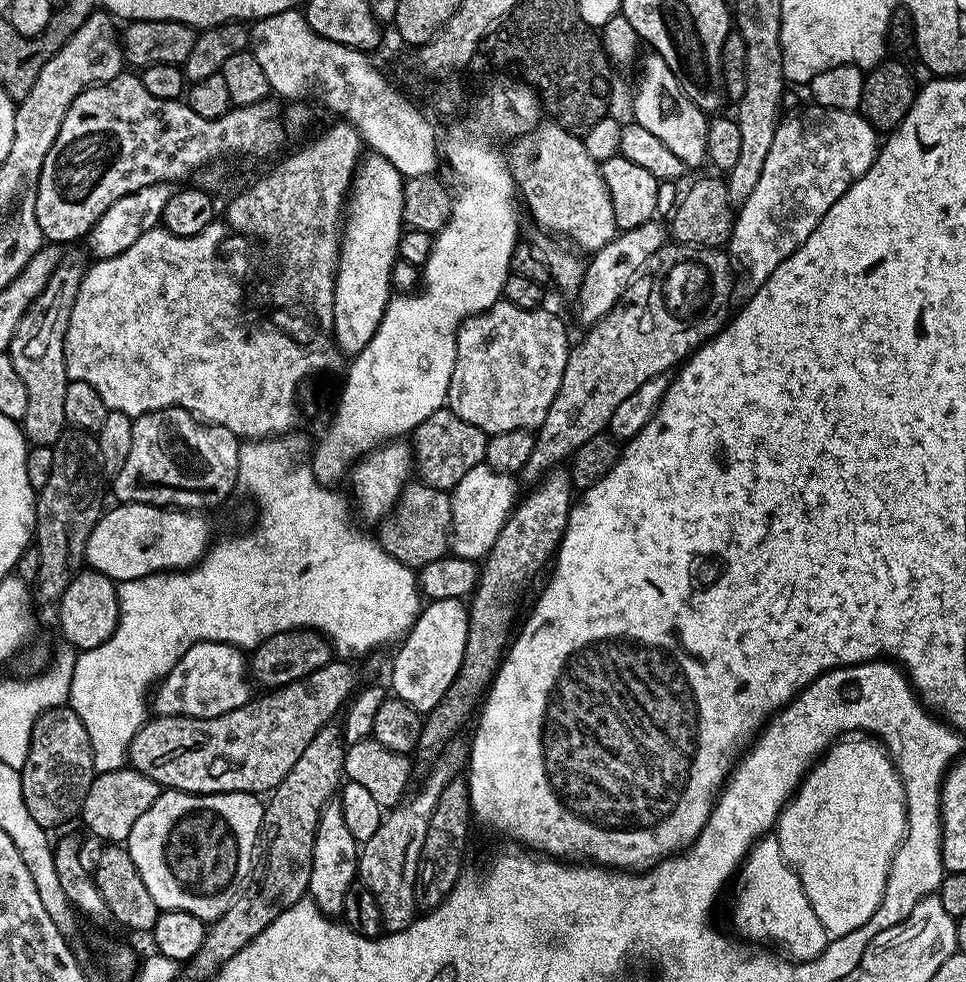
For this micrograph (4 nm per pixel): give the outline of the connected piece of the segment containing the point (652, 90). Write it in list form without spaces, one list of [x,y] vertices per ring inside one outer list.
[[[655,54],[640,64],[640,81],[636,84],[636,93],[632,96],[631,119],[637,124],[646,126],[654,138],[659,138],[689,169],[696,168],[707,161],[706,130],[709,117],[682,90],[678,78]]]

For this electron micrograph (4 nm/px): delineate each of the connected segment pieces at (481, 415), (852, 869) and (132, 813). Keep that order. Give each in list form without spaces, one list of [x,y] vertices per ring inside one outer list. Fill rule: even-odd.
[[[497,302],[493,308],[487,308],[484,312],[470,317],[470,319],[460,325],[456,335],[454,374],[450,374],[450,386],[448,387],[448,398],[446,401],[447,407],[451,408],[454,414],[458,414],[458,418],[478,426],[478,430],[482,430],[485,434],[505,432],[506,430],[522,430],[523,428],[529,430],[540,429],[546,414],[550,410],[550,406],[554,402],[554,398],[558,394],[558,390],[562,386],[562,374],[566,370],[566,362],[570,351],[570,343],[568,344],[568,336],[564,333],[563,322],[554,313],[547,312],[546,309],[547,307],[541,306],[534,310],[522,310],[518,306],[507,302]]]
[[[872,738],[837,739],[781,808],[774,829],[780,853],[798,874],[829,937],[858,930],[878,910],[907,818],[904,782],[883,743]]]
[[[125,766],[118,770],[110,770],[93,775],[90,790],[86,790],[86,802],[82,806],[80,816],[84,824],[100,840],[108,840],[109,845],[120,846],[125,843],[134,830],[134,822],[154,806],[162,789],[154,778],[146,778],[136,768]]]

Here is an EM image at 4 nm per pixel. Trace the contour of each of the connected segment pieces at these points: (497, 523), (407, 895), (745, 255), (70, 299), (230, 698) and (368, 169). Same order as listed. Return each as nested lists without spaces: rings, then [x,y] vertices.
[[[482,463],[469,470],[466,478],[451,489],[452,497],[452,538],[450,552],[467,560],[483,561],[492,551],[494,542],[504,529],[504,524],[512,515],[518,503],[517,481],[509,473],[495,472],[488,464]]]
[[[451,740],[444,747],[444,751],[431,761],[429,768],[432,769],[429,770],[424,785],[416,793],[413,791],[399,806],[391,809],[381,819],[378,830],[374,830],[374,838],[363,841],[359,849],[358,880],[368,887],[370,894],[374,894],[385,933],[406,930],[406,926],[410,926],[418,915],[416,875],[422,842],[426,842],[426,830],[430,830],[430,814],[434,814],[434,806],[438,806],[438,794],[446,790],[449,782],[459,773],[456,771],[463,769],[468,763],[470,748],[462,740]]]
[[[808,106],[805,112],[800,112],[797,116],[785,115],[781,119],[780,124],[776,127],[774,143],[770,145],[770,154],[766,154],[766,163],[762,165],[762,174],[758,177],[758,182],[754,186],[750,198],[746,198],[744,203],[739,205],[734,216],[732,236],[726,245],[726,252],[729,257],[734,258],[738,265],[739,275],[744,275],[744,284],[748,287],[748,290],[755,290],[761,284],[764,284],[766,278],[770,278],[770,274],[774,274],[774,270],[778,270],[778,266],[782,262],[786,262],[786,258],[790,258],[790,254],[794,254],[794,250],[798,250],[798,246],[802,246],[806,242],[806,238],[810,238],[810,234],[818,226],[818,222],[824,217],[826,210],[830,210],[830,206],[834,206],[834,202],[838,202],[838,198],[842,198],[842,194],[846,194],[848,187],[858,178],[862,178],[862,174],[866,174],[866,170],[870,170],[872,161],[876,159],[878,151],[876,136],[878,136],[877,129],[873,128],[872,123],[866,117],[860,115],[859,111],[847,112],[846,110],[830,110],[819,106]]]
[[[67,262],[57,264],[44,289],[29,302],[28,309],[18,322],[14,338],[6,349],[14,362],[14,370],[18,370],[18,378],[22,378],[22,386],[26,386],[26,414],[22,431],[24,439],[32,446],[56,445],[68,424],[66,386],[69,378],[64,361],[64,335],[85,271],[85,265]]]
[[[207,640],[192,644],[190,650],[182,654],[179,662],[155,685],[150,704],[161,716],[218,718],[218,714],[238,710],[253,699],[251,687],[250,664],[245,653],[233,644]]]
[[[377,154],[365,155],[352,179],[342,221],[334,318],[330,325],[330,331],[336,335],[335,347],[341,353],[348,352],[349,357],[357,356],[366,342],[374,338],[374,330],[378,330],[378,322],[382,322],[388,301],[394,295],[392,267],[400,255],[400,238],[405,227],[402,218],[404,181],[398,169],[385,156]]]

